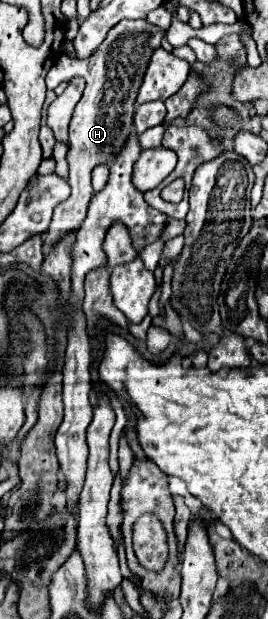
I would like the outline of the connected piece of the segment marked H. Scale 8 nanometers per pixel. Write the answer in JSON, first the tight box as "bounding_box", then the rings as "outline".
{"bounding_box":[44,19,164,251],"outline":[[[122,19],[114,25],[102,45],[86,59],[60,57],[52,65],[46,75],[47,89],[54,90],[61,82],[70,81],[72,77],[84,77],[86,89],[82,99],[78,101],[72,121],[70,121],[70,149],[68,149],[68,165],[70,165],[70,187],[72,195],[54,209],[54,219],[50,223],[44,239],[44,251],[52,249],[64,235],[80,229],[80,223],[86,219],[88,203],[92,199],[92,169],[98,165],[112,165],[116,159],[116,151],[124,147],[128,139],[128,131],[132,131],[132,119],[136,113],[136,95],[140,83],[144,79],[144,71],[150,61],[150,53],[160,47],[160,39],[164,31],[156,25],[150,25],[144,19]]]}

